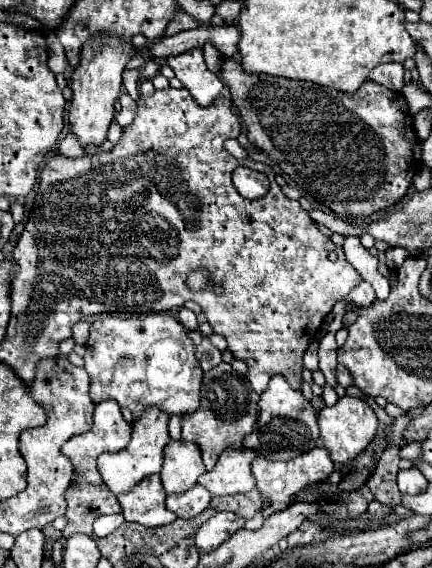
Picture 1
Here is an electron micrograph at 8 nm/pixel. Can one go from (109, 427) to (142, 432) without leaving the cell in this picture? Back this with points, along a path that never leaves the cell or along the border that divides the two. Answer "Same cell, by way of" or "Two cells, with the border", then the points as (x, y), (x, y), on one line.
Two cells, with the border (117, 496), (111, 493), (111, 490), (105, 485), (99, 473), (98, 458), (106, 452), (122, 451), (129, 444), (132, 435), (132, 424)

